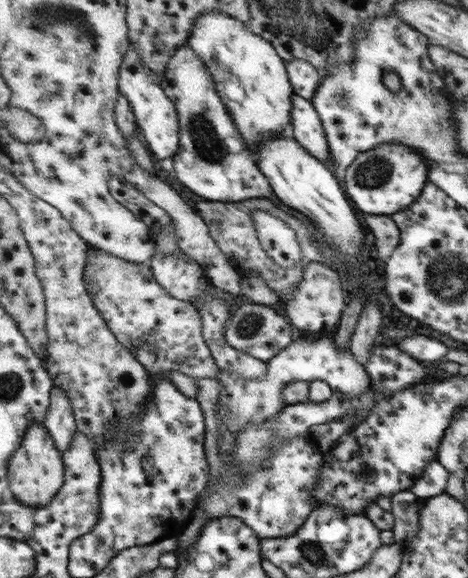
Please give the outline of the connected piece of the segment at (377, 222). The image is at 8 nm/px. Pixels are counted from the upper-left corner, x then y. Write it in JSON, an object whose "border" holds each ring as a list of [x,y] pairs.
{"border":[[[365,215],[366,226],[374,235],[380,260],[387,259],[399,242],[400,232],[388,215]]]}

